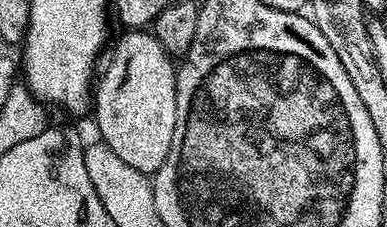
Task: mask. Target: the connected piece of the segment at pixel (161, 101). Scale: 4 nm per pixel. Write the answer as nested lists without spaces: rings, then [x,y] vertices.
[[[130,29],[115,42],[105,71],[102,74],[100,71],[96,79],[91,114],[97,117],[100,141],[111,148],[123,164],[131,164],[131,168],[152,176],[163,160],[167,160],[175,136],[178,67],[148,29]]]

